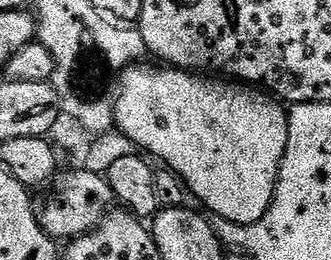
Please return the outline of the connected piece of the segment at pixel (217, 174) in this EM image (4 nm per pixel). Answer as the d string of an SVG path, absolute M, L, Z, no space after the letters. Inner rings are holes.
M137 63L129 65L127 69L119 74L120 90L115 90L114 93L115 128L117 130L120 128L137 145L137 147L135 146L137 150L145 149L145 151L140 151L143 151L145 154L153 153L160 160L160 163L171 169L184 182L187 192L191 196L193 193L205 205L203 208L212 217L226 219L230 225L249 225L258 219L262 219L262 215L266 215L266 211L270 207L272 196L276 190L276 181L280 178L280 164L284 158L286 139L288 138L288 109L277 98L255 87L237 83L232 79L217 79L212 75L201 75L196 71L185 71L175 67L160 68L164 69L151 69L148 63Z

